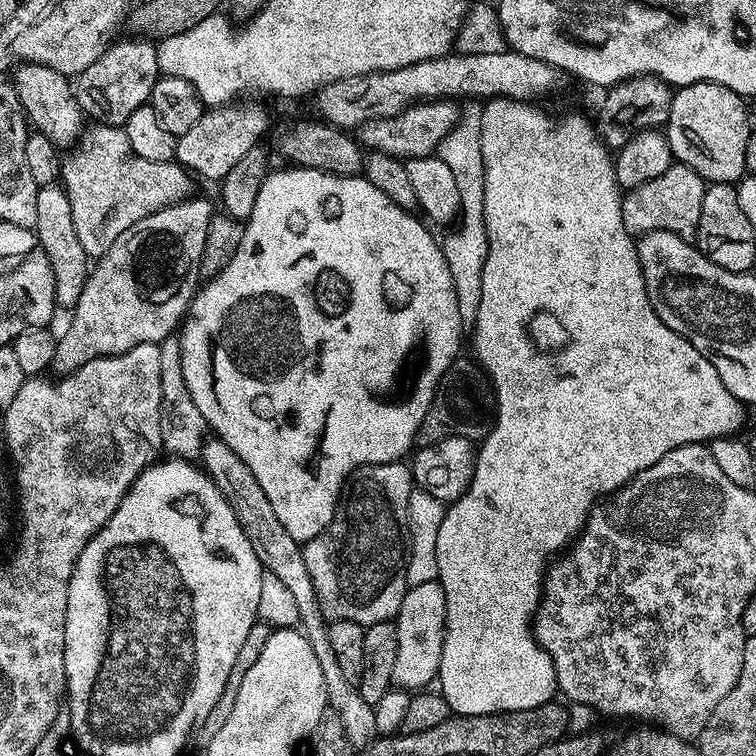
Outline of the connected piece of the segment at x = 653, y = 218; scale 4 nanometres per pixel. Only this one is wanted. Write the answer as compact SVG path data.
M673 162L664 173L644 182L637 188L629 188L623 193L622 226L634 238L639 238L654 230L666 230L678 234L683 240L695 241L698 217L702 215L702 198L706 181L685 164Z

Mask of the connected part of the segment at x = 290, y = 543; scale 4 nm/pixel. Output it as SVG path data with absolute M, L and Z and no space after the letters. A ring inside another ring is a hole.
M219 438L209 439L204 445L200 460L205 472L229 502L230 508L238 520L238 526L249 539L250 546L254 547L254 554L258 556L260 564L263 565L267 573L282 580L284 585L292 591L296 604L298 604L299 623L322 669L328 707L334 710L338 714L338 718L341 719L342 728L352 748L358 752L364 751L377 737L372 704L362 698L359 687L346 678L342 674L342 670L339 669L338 658L335 657L329 642L328 622L316 602L316 591L307 573L304 552L299 541L291 538L290 534L286 534L282 522L275 516L274 506L263 493L258 478L251 473L246 462L242 461L238 454L234 454L234 450L230 446L226 446Z

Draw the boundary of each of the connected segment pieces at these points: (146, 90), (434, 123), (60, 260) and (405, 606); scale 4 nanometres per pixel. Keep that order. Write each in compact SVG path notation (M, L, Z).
M127 38L109 43L103 54L80 75L75 77L74 91L76 101L84 111L85 117L96 119L95 123L100 126L118 128L124 125L138 110L138 106L149 103L152 99L154 86L162 76L158 66L158 54L156 44L143 38Z
M425 99L423 102L413 102L396 116L378 117L359 126L359 143L365 149L390 154L405 162L433 155L457 122L458 108L456 112L454 104L451 99Z
M45 184L37 187L38 218L35 233L42 250L46 250L46 258L50 262L50 270L54 274L54 294L57 305L61 309L75 309L82 286L86 286L90 271L90 257L82 250L82 242L78 238L78 230L74 230L74 210L70 210L70 198L63 187L56 184Z
M436 580L413 584L402 598L402 606L398 610L394 621L398 634L398 654L394 658L394 674L392 683L400 690L424 690L428 684L437 679L440 663L442 662L442 642L444 641L444 627L446 626L446 598L442 586Z

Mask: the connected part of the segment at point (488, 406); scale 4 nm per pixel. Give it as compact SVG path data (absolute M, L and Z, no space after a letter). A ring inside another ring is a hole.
M458 358L448 367L438 382L430 410L422 418L422 426L416 431L416 444L434 444L448 436L464 436L473 442L483 441L488 431L496 425L496 394L488 373L475 359Z

